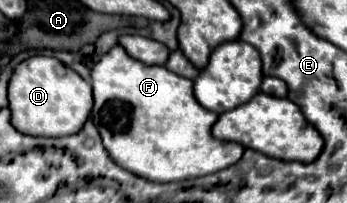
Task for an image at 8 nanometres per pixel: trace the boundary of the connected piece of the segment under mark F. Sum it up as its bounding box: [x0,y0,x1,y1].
[92,45,244,183]

